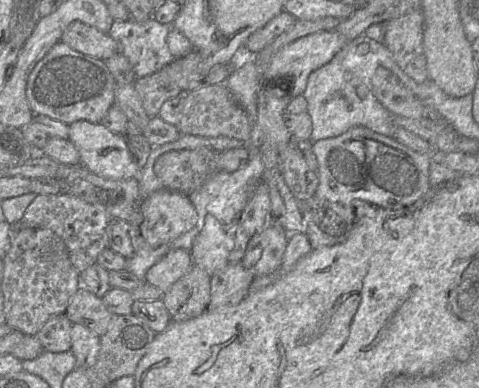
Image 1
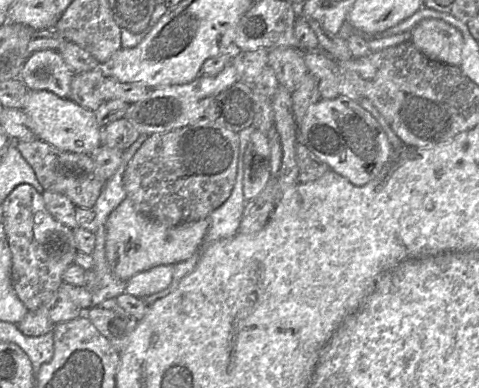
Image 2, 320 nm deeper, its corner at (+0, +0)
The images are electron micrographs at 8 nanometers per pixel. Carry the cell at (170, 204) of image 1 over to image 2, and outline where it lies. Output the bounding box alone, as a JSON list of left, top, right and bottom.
[105,197,209,281]

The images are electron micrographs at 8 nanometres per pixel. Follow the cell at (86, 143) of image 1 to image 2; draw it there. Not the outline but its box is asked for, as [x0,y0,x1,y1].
[23,90,102,155]

